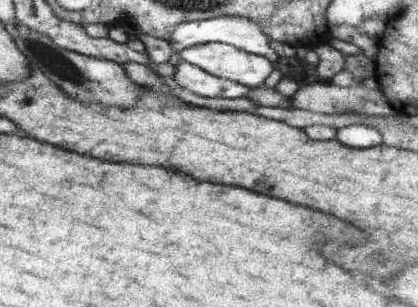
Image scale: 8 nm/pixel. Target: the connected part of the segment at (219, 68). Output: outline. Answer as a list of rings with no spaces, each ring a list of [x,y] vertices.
[[[218,42],[183,48],[178,54],[184,62],[212,76],[233,80],[249,89],[261,86],[274,66],[262,56]]]

